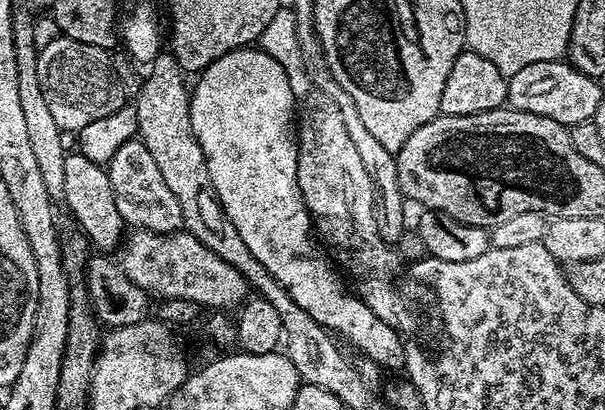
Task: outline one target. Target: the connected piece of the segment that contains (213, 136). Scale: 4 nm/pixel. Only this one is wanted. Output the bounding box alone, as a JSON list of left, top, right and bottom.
[188,45,404,372]

